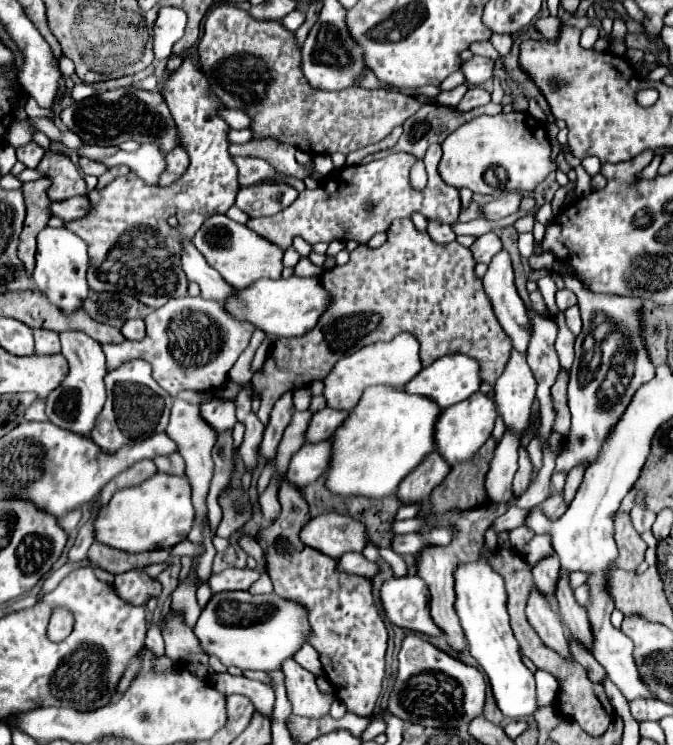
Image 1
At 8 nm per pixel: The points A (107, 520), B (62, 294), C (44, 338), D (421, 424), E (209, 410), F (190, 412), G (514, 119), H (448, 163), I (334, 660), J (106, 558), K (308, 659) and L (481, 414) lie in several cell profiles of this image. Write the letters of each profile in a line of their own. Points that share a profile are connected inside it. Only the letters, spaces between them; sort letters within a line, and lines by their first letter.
A
B
C
D
E
F
G H
I
J
K
L

